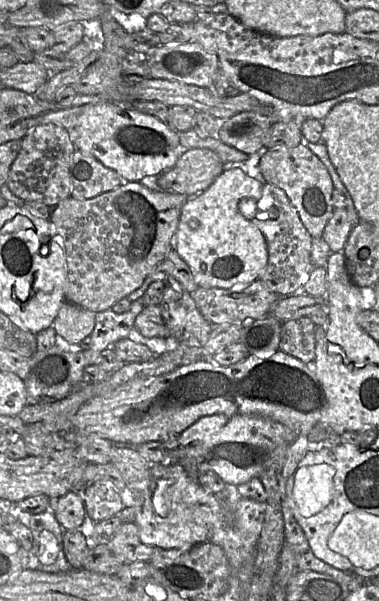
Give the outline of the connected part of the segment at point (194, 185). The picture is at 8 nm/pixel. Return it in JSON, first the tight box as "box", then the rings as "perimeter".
{"box":[138,148,224,196],"perimeter":[[[205,148],[184,151],[175,166],[158,177],[138,181],[152,190],[196,196],[206,190],[223,172],[224,163],[216,153]]]}

